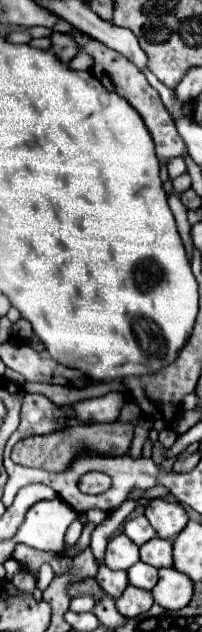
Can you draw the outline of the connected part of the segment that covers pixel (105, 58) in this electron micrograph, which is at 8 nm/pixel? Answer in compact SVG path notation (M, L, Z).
M74 34L74 38L78 40L78 44L82 46L84 52L92 54L94 56L94 68L92 68L92 74L110 90L110 92L116 92L118 96L126 98L130 102L130 106L144 118L144 124L148 126L152 138L154 138L154 144L156 144L156 154L158 154L158 160L160 164L168 164L172 158L180 156L184 158L186 156L186 144L184 140L180 138L176 126L174 126L174 120L172 116L168 114L168 110L164 108L158 92L148 84L146 76L130 62L126 60L124 56L120 56L118 52L110 50L108 46L100 44L98 40L92 40L92 38L86 38L86 36L80 36L80 34Z

